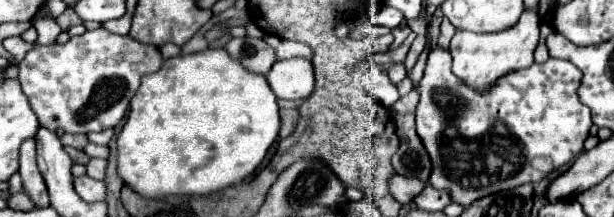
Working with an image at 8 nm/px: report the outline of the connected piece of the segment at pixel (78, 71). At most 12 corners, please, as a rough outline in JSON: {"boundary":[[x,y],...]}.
{"boundary":[[99,27],[35,43],[19,81],[41,127],[123,119],[159,47]]}

